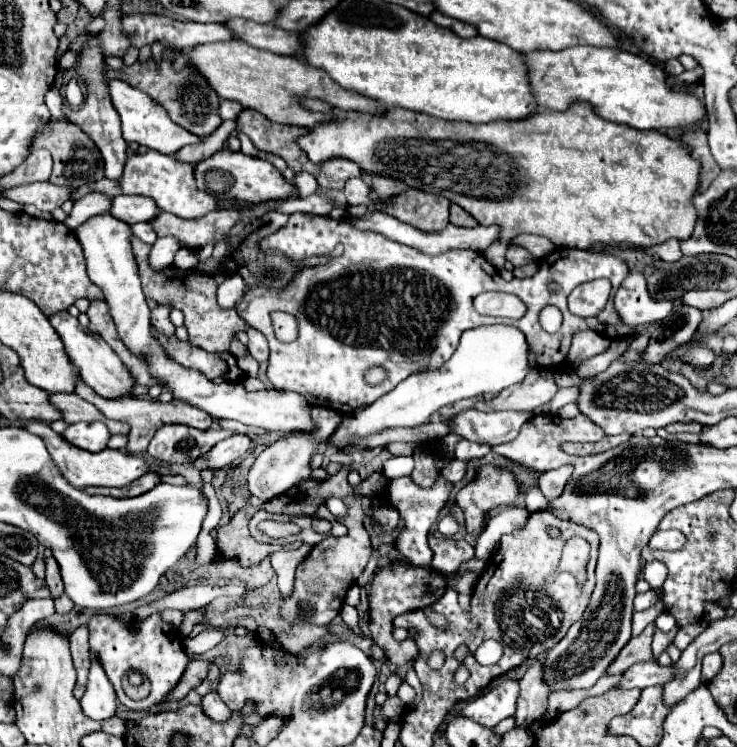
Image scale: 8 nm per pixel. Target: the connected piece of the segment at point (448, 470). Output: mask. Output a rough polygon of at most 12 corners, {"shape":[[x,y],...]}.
{"shape":[[453,459],[443,467],[443,477],[459,483],[467,473],[467,463]]}

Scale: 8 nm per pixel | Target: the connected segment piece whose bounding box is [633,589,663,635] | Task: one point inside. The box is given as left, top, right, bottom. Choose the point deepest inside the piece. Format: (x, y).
(641, 619)

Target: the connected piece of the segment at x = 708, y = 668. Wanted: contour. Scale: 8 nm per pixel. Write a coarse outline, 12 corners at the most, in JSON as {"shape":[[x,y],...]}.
{"shape":[[721,655],[703,657],[703,681],[721,669]]}

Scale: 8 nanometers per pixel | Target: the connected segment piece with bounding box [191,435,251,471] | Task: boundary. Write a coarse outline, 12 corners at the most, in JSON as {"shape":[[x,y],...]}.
{"shape":[[233,435],[217,443],[191,465],[225,469],[241,461],[249,449],[247,435]]}

